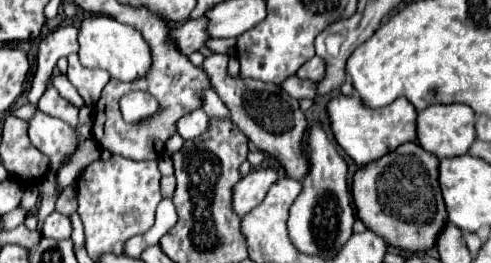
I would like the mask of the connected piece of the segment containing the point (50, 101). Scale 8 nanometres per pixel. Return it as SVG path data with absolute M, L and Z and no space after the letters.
M49 86L45 90L45 94L41 96L39 110L45 112L45 114L49 114L49 116L55 116L55 118L65 120L67 124L73 124L73 128L79 124L79 120L77 120L79 110L73 104L69 104L65 98L61 98L57 94L57 90L53 90L53 86Z

